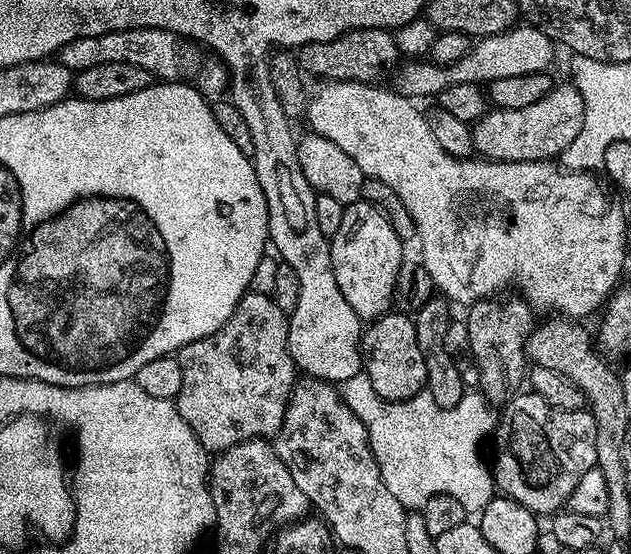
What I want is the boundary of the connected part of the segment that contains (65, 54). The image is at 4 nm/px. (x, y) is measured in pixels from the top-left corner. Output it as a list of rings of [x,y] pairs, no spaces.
[[[130,28],[77,38],[57,53],[57,60],[75,74],[89,70],[89,66],[105,66],[105,62],[125,62],[129,66],[141,66],[141,70],[149,70],[149,74],[156,81],[183,82],[194,77],[197,71],[194,66],[196,60],[189,54],[187,47],[188,41],[175,32],[156,28]]]

